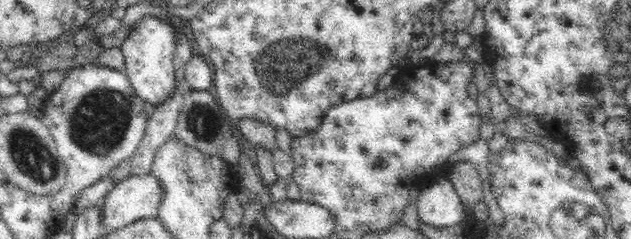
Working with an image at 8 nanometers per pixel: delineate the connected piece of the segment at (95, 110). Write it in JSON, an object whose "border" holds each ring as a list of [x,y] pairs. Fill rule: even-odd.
{"border":[[[87,64],[67,70],[55,92],[46,97],[44,105],[39,119],[52,134],[59,160],[66,167],[64,185],[67,189],[75,189],[75,193],[81,193],[86,187],[107,177],[122,161],[129,161],[145,135],[148,118],[144,102],[134,93],[126,73],[107,65]]]}

